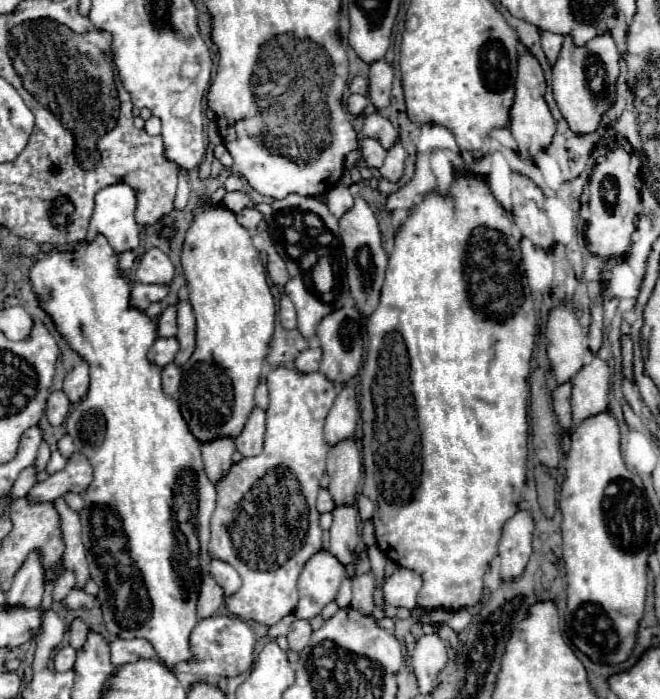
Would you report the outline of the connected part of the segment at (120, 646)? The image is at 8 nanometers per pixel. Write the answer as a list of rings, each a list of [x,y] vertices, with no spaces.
[[[116,637],[110,643],[112,649],[112,665],[124,665],[130,661],[138,661],[138,659],[152,659],[156,655],[154,647],[150,641],[146,639],[120,639]]]

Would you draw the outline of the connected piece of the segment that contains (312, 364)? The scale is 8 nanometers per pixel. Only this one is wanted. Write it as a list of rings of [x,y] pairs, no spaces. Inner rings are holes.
[[[316,347],[316,349],[304,349],[302,353],[298,353],[298,357],[296,357],[294,363],[296,363],[298,371],[312,373],[312,371],[318,371],[320,359],[322,359],[322,349]]]

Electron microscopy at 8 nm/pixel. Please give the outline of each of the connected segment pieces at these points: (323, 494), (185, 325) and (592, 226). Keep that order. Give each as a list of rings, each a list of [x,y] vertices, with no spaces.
[[[320,489],[318,493],[318,511],[320,513],[326,513],[326,511],[332,511],[334,509],[334,501],[332,501],[332,495],[328,489]]]
[[[178,301],[178,335],[176,339],[180,341],[180,351],[174,359],[178,367],[182,367],[190,355],[194,353],[194,313],[188,301]]]
[[[614,147],[608,151],[606,159],[598,163],[588,177],[588,193],[590,193],[590,221],[586,231],[588,251],[600,257],[616,257],[624,255],[630,247],[630,235],[636,229],[638,207],[640,207],[640,159],[626,151],[624,147]]]

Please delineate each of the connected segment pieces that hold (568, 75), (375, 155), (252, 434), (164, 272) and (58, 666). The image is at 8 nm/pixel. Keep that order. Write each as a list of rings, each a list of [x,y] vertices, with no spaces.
[[[608,31],[596,35],[582,47],[578,47],[570,35],[564,37],[564,45],[552,67],[552,93],[562,115],[576,133],[592,133],[598,127],[600,117],[614,103],[616,99],[614,83],[620,73],[618,61],[620,53]]]
[[[364,137],[360,149],[362,149],[362,159],[366,161],[368,167],[376,167],[376,169],[382,167],[382,161],[386,157],[386,149],[376,139]]]
[[[254,407],[254,409],[252,409],[252,413],[248,415],[248,421],[246,421],[246,425],[244,425],[242,433],[234,437],[236,449],[238,449],[244,457],[250,457],[250,455],[254,455],[254,453],[260,453],[260,451],[262,451],[264,419],[266,419],[264,409]]]
[[[152,248],[140,257],[136,277],[142,283],[170,283],[174,275],[174,265],[160,249]]]
[[[72,647],[58,649],[56,655],[54,655],[54,669],[60,671],[60,673],[68,671],[68,669],[72,669],[74,659],[76,659],[76,649],[72,649]]]

